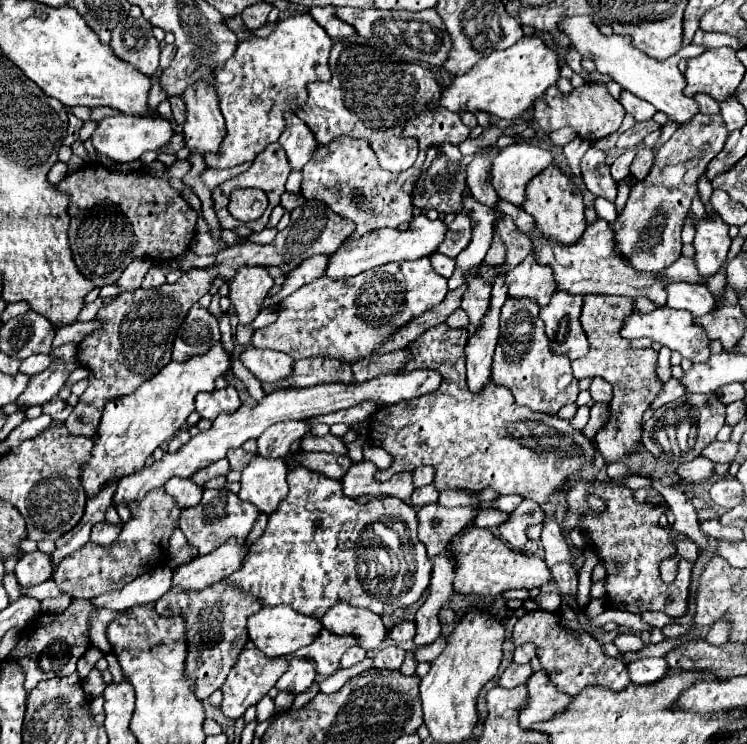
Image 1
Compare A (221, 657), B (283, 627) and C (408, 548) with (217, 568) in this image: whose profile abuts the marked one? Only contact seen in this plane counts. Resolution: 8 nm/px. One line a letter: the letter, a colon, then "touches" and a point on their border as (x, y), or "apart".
A: touches (199, 589)
B: apart
C: touches (241, 565)

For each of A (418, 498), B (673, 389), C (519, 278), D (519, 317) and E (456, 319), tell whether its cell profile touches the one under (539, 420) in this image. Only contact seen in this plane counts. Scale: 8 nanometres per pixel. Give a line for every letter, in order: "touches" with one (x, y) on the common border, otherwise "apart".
A: touches (436, 487)
B: apart
C: apart
D: touches (517, 403)
E: touches (455, 327)

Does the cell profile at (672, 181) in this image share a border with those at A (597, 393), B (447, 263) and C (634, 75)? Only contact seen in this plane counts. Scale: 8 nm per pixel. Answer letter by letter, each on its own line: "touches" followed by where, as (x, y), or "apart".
A: apart
B: apart
C: touches (690, 121)

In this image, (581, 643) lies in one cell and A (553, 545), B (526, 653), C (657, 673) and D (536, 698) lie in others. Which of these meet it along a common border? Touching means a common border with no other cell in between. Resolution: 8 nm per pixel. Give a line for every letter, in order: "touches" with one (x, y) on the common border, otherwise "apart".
A: apart
B: touches (530, 643)
C: touches (628, 673)
D: touches (555, 686)

